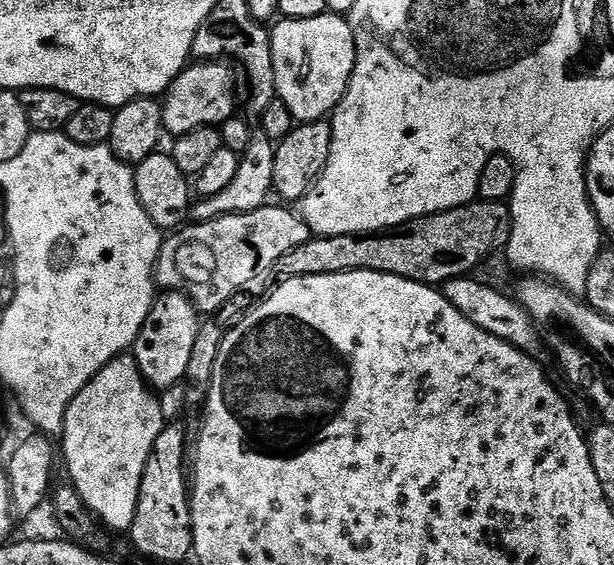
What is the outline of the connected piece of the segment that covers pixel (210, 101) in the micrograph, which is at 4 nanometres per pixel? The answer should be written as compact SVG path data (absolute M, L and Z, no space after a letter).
M196 60L185 66L162 95L164 129L175 136L194 132L194 128L219 127L237 113L236 74L224 60Z

